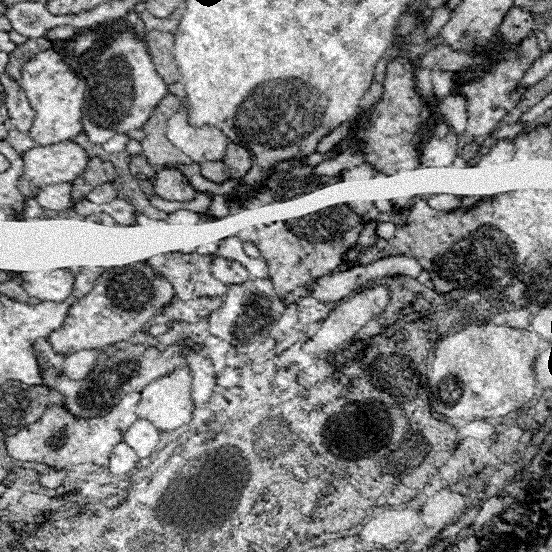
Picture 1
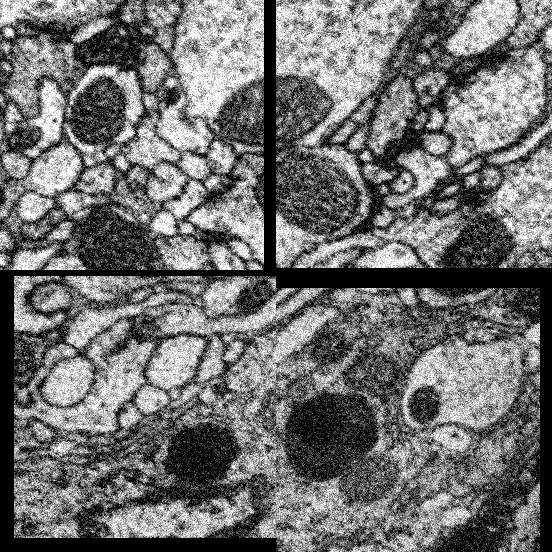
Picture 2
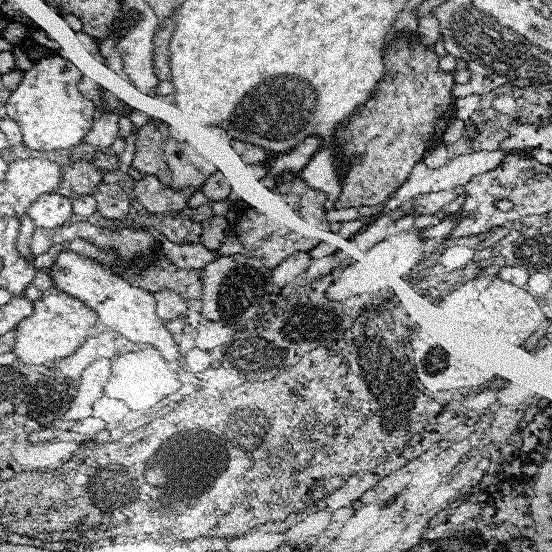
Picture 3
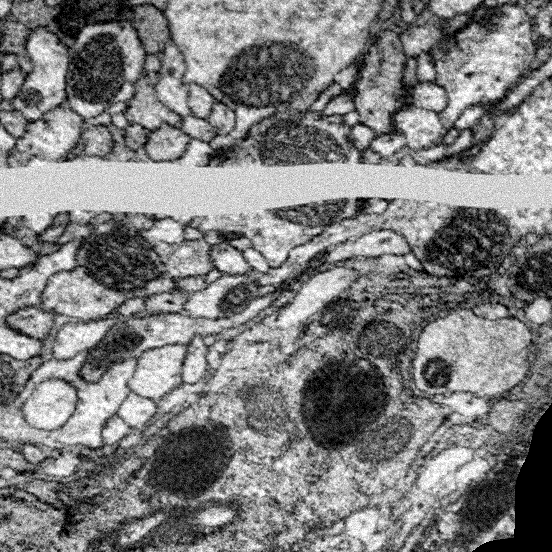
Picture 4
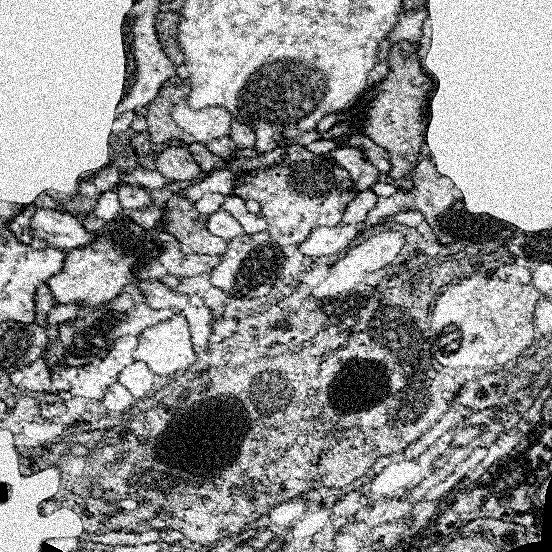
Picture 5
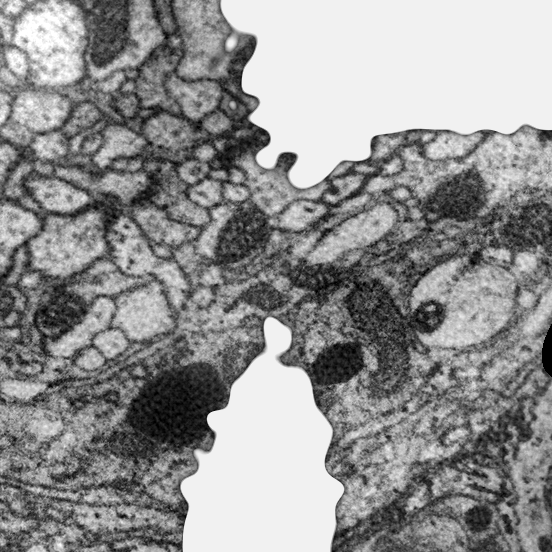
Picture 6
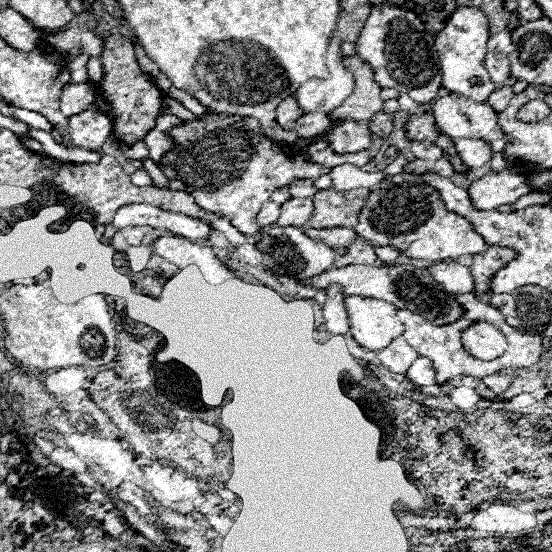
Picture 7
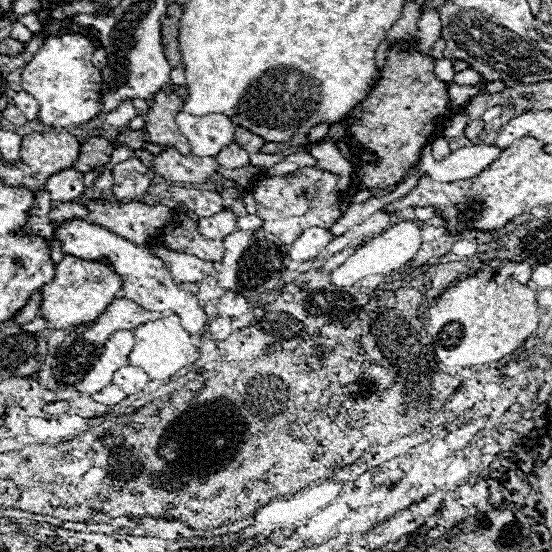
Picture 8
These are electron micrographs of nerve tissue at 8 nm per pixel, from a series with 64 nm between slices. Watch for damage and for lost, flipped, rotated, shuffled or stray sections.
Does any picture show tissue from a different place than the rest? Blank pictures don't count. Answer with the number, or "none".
none

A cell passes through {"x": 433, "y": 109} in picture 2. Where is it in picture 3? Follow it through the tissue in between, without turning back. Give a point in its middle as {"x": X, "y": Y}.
{"x": 488, "y": 21}

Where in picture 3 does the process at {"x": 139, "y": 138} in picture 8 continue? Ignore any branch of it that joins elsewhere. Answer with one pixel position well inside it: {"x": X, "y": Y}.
{"x": 104, "y": 162}

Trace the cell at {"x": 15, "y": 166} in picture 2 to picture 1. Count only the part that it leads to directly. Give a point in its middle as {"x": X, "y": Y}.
{"x": 21, "y": 142}

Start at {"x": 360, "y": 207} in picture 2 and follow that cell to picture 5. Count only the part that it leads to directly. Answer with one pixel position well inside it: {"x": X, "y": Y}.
{"x": 302, "y": 192}

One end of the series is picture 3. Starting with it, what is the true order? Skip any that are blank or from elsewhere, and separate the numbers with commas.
3, 8, 6, 5, 1, 7, 4, 2

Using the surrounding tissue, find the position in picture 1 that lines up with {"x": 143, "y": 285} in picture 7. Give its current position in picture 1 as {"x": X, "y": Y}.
{"x": 395, "y": 340}

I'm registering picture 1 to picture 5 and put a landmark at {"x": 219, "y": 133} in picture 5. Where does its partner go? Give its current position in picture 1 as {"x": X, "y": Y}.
{"x": 216, "y": 159}

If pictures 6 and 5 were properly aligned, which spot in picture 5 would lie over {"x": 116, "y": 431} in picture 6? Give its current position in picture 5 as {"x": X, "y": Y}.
{"x": 144, "y": 467}

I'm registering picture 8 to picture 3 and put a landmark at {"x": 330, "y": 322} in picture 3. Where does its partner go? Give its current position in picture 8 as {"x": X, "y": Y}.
{"x": 344, "y": 300}

